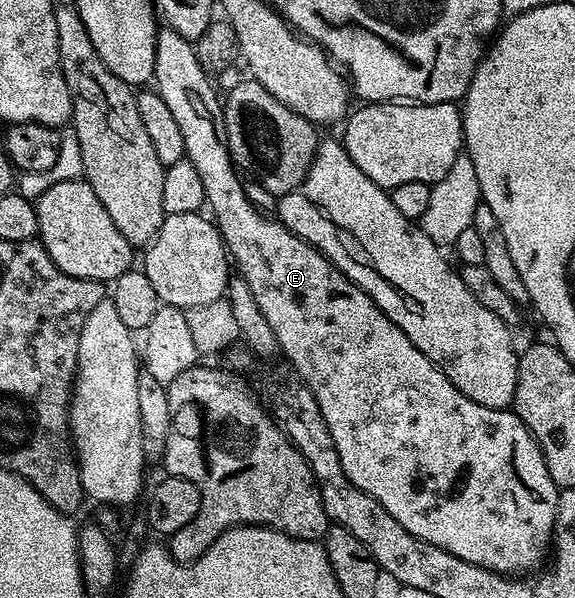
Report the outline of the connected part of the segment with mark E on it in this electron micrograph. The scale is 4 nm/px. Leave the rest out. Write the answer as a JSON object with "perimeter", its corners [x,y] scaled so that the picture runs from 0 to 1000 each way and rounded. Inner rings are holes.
{"perimeter":[[[275,47],[266,135],[270,137],[270,154],[283,166],[283,172],[290,172],[297,194],[311,211],[311,221],[318,224],[322,268],[329,269],[332,279],[339,279],[339,288],[346,293],[348,304],[353,306],[355,341],[360,349],[365,349],[362,355],[367,358],[377,385],[384,388],[386,400],[391,401],[391,415],[402,425],[403,441],[416,462],[437,480],[437,493],[443,493],[443,507],[450,507],[450,520],[457,520],[457,527],[464,527],[464,540],[471,540],[471,554],[478,554],[478,567],[485,574],[492,597],[510,609],[508,622],[523,632],[529,644],[541,654],[541,661],[548,661],[548,674],[555,674],[555,687],[562,687],[562,701],[569,701],[576,734],[583,734],[583,754],[590,754],[590,774],[602,794],[607,796],[607,804],[617,808],[617,814],[624,814],[638,828],[645,828],[645,834],[652,834],[661,844],[673,848],[675,858],[692,875],[701,875],[701,881],[708,881],[708,888],[715,888],[715,895],[722,895],[798,935],[812,935],[812,941],[880,962],[913,962],[922,955],[939,953],[944,940],[958,925],[962,883],[969,873],[972,813],[958,801],[948,764],[941,759],[934,737],[920,724],[920,716],[906,706],[897,689],[885,684],[840,681],[833,674],[812,667],[812,661],[805,661],[805,654],[798,654],[798,647],[791,647],[784,640],[784,634],[777,634],[777,627],[770,627],[770,620],[757,607],[750,607],[750,600],[743,600],[743,594],[736,594],[736,587],[729,587],[729,580],[722,580],[722,574],[715,574],[715,567],[708,567],[708,560],[701,554],[694,554],[694,547],[687,547],[687,540],[680,540],[680,533],[673,533],[673,527],[666,527],[666,520],[645,500],[645,493],[638,493],[617,473],[605,470],[553,416],[534,408],[527,400],[520,400],[520,393],[513,393],[510,385],[501,383],[494,371],[480,361],[450,355],[440,344],[437,333],[430,333],[428,304],[419,303],[421,291],[405,274],[398,258],[398,242],[391,236],[391,184],[386,164],[383,161],[377,164],[379,151],[374,142],[374,151],[370,151],[370,142],[363,137],[369,135],[365,124],[348,110],[337,70],[318,65],[318,59],[311,59],[297,47]]]}

